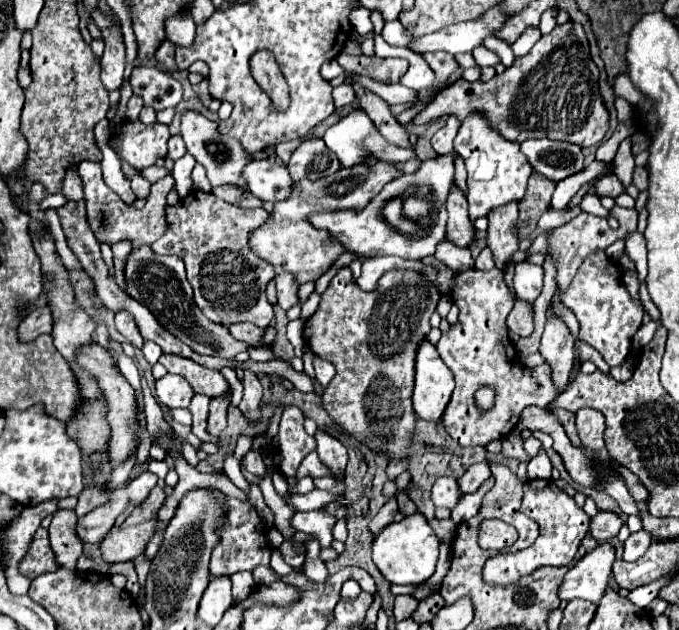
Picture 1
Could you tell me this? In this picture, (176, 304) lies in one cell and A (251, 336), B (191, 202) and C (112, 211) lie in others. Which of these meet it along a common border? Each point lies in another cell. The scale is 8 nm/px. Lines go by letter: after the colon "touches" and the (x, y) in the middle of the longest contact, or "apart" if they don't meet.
A: touches (236, 338)
B: touches (190, 285)
C: touches (141, 246)

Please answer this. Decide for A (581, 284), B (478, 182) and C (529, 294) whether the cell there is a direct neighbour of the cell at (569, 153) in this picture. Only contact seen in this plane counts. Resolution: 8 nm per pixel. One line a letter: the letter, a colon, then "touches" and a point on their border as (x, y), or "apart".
A: apart
B: touches (526, 158)
C: apart

